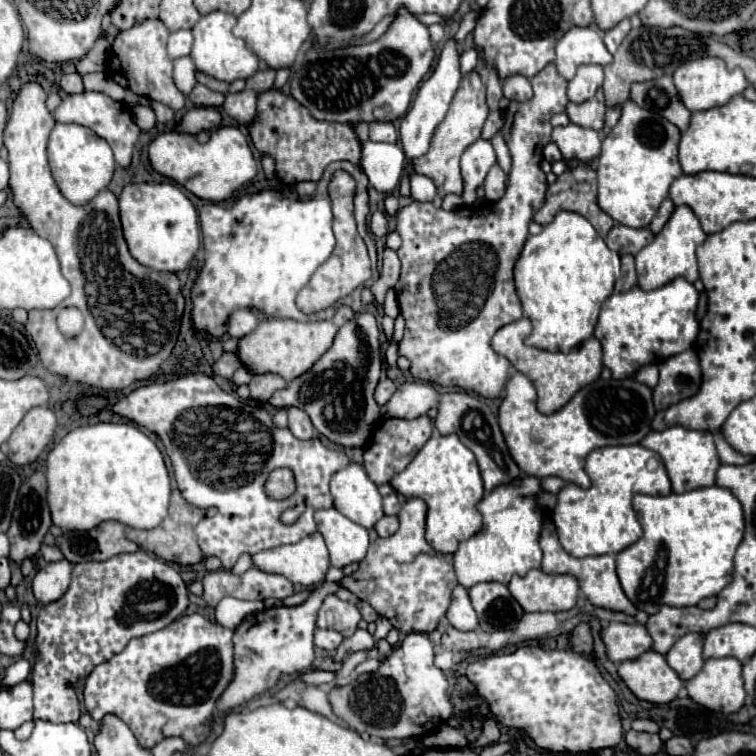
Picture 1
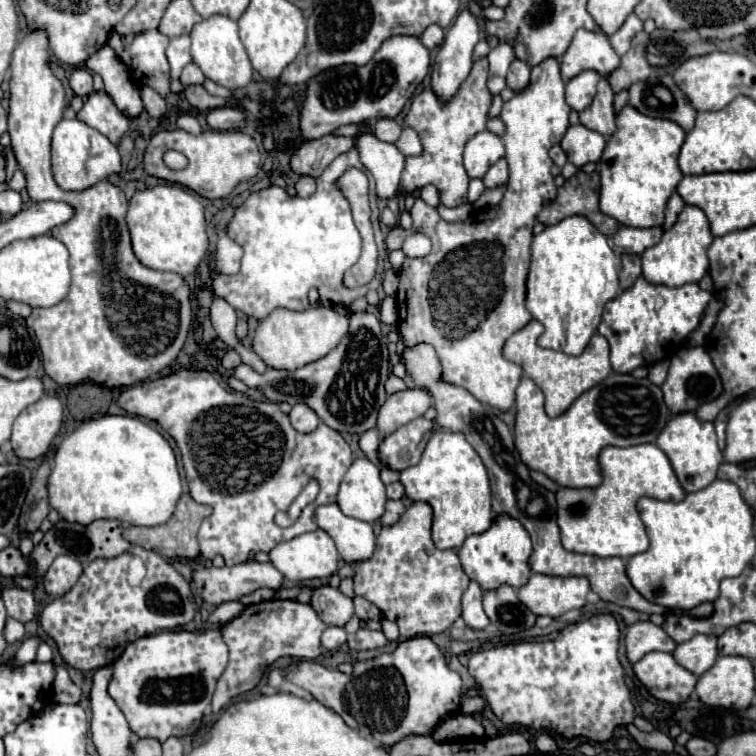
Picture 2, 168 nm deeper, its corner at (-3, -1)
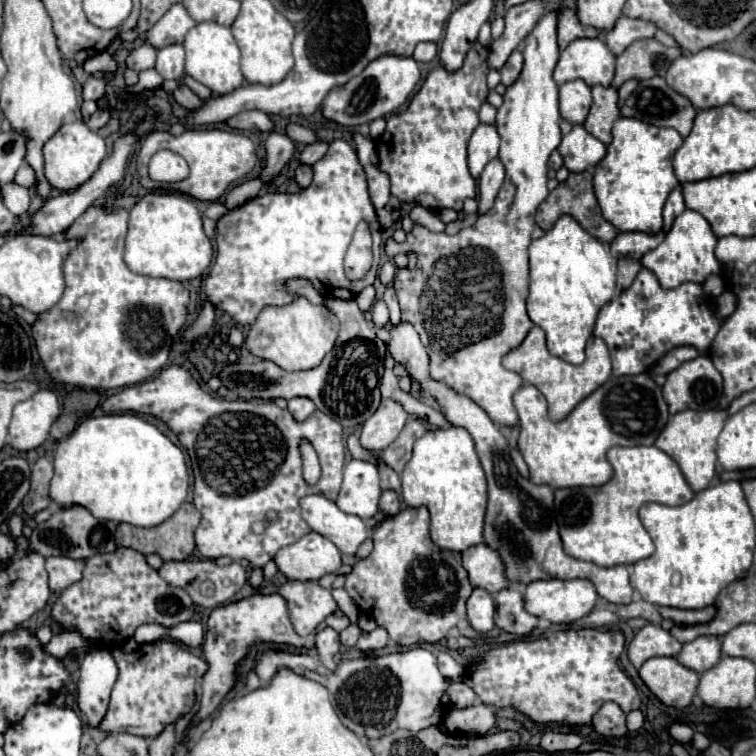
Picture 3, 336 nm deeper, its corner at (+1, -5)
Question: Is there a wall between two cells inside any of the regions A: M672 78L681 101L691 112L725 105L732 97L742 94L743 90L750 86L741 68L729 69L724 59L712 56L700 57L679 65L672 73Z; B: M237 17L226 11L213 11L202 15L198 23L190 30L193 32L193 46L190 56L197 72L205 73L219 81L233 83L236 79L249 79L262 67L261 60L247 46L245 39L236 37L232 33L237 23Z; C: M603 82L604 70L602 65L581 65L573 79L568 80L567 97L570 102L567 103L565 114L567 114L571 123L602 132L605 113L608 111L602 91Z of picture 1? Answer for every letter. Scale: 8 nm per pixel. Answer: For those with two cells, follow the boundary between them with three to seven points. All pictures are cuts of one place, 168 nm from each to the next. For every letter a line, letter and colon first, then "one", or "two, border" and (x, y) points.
A: one
B: one
C: two, border (601, 88), (591, 98), (581, 102), (570, 102)

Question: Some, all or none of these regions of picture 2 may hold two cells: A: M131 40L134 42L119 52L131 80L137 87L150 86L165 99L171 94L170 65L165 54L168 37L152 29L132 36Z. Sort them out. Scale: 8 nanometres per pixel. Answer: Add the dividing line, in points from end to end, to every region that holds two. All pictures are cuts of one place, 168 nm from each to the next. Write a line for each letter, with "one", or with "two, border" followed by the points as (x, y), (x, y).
A: one

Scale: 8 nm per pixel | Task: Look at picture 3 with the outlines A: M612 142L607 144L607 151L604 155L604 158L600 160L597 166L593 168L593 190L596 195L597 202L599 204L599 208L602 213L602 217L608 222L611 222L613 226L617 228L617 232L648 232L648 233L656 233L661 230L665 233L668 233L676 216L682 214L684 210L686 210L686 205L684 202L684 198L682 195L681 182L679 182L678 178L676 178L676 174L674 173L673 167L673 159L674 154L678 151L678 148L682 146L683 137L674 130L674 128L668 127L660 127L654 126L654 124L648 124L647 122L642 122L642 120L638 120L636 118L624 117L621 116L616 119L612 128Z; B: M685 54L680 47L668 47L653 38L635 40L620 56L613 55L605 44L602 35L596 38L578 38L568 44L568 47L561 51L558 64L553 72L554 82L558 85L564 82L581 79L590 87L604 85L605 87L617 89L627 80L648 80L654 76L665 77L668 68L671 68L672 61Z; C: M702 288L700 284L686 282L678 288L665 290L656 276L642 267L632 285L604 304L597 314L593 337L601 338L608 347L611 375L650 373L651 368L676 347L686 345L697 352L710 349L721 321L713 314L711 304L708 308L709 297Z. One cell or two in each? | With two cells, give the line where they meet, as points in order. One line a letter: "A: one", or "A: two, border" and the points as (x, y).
A: two, border (680, 185), (677, 185), (669, 193), (663, 204), (662, 229)
B: two, border (617, 57), (615, 59), (614, 74), (610, 82), (611, 85)
C: one

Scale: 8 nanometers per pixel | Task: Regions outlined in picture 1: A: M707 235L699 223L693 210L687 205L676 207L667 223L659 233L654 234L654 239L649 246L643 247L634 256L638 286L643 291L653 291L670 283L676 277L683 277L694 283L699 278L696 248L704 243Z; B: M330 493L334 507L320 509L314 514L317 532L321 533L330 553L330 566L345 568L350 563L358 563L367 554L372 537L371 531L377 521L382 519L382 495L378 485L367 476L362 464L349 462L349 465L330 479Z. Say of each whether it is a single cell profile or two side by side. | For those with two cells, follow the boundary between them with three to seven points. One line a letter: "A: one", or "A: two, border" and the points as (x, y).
A: one
B: two, border (333, 507), (352, 520), (370, 531)

